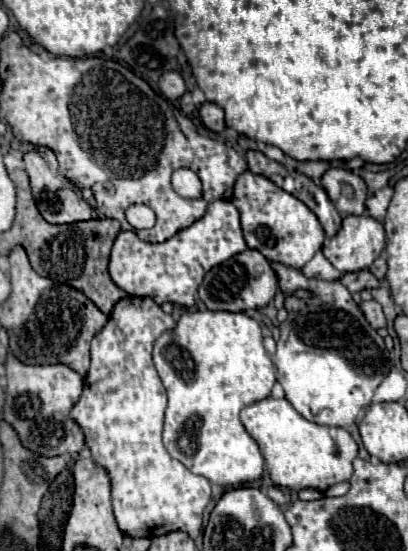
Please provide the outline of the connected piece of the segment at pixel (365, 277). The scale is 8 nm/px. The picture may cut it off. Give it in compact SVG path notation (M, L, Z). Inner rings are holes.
M368 268L358 270L358 272L342 274L340 282L342 282L350 292L360 292L360 290L364 290L364 288L376 288L376 286L378 286L378 278L374 278Z

